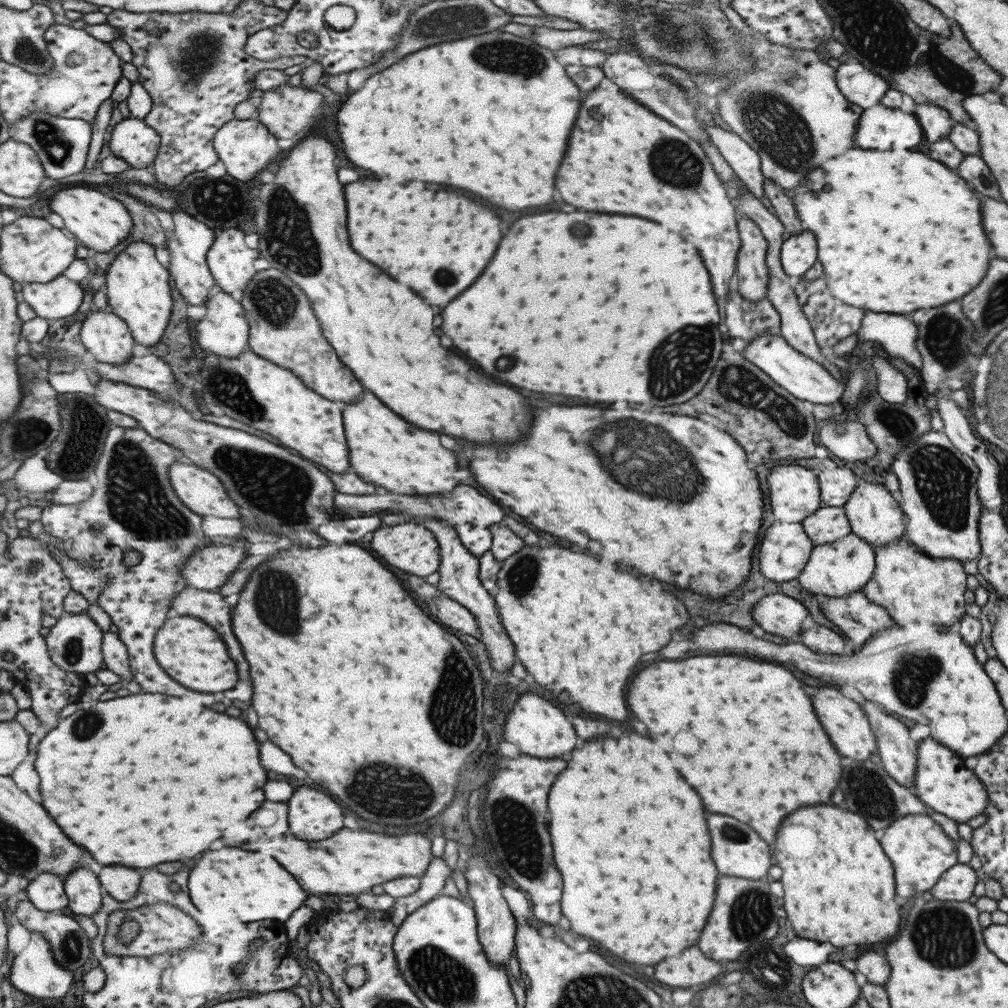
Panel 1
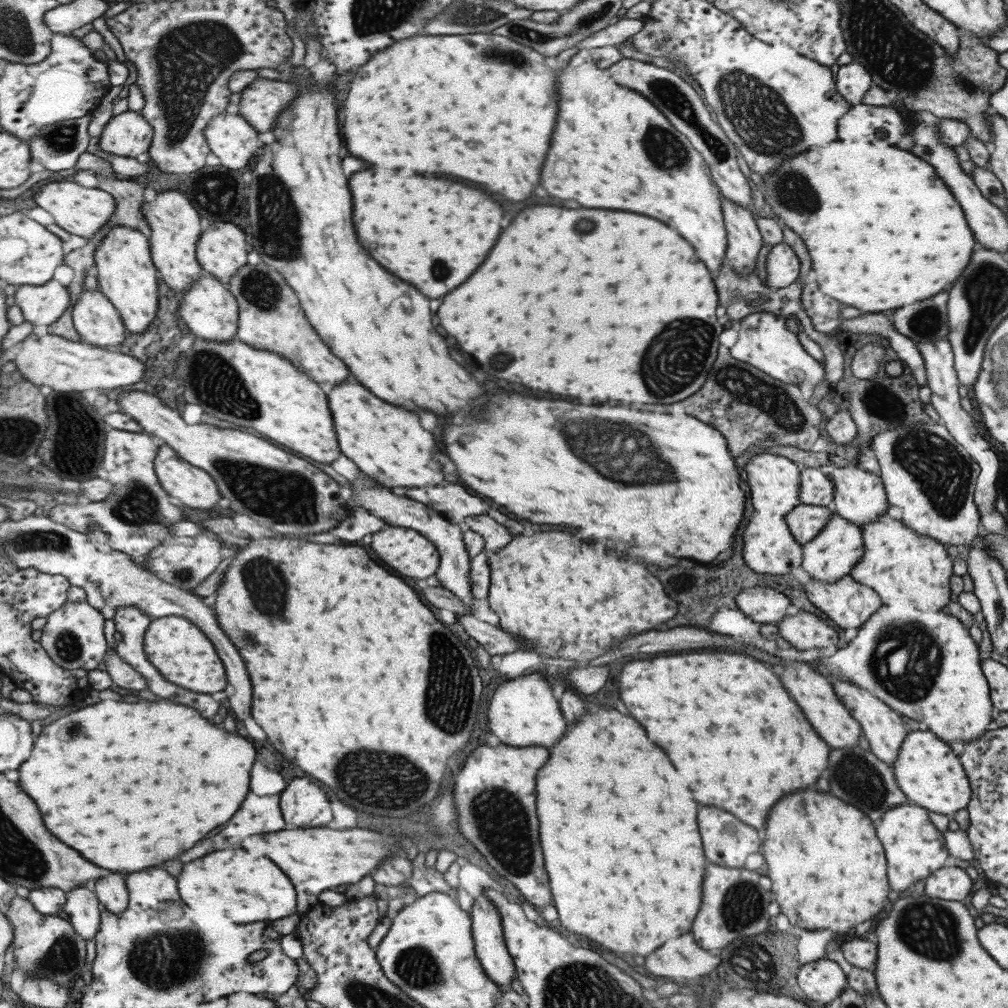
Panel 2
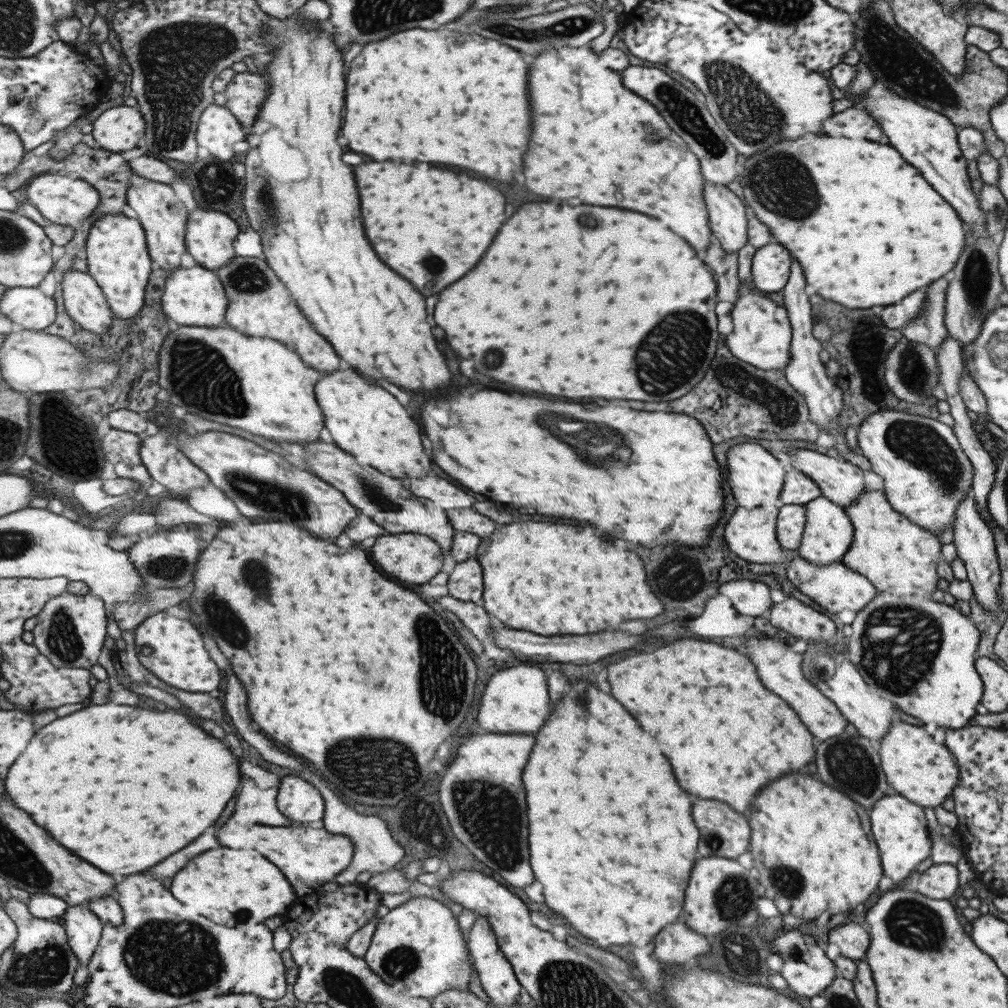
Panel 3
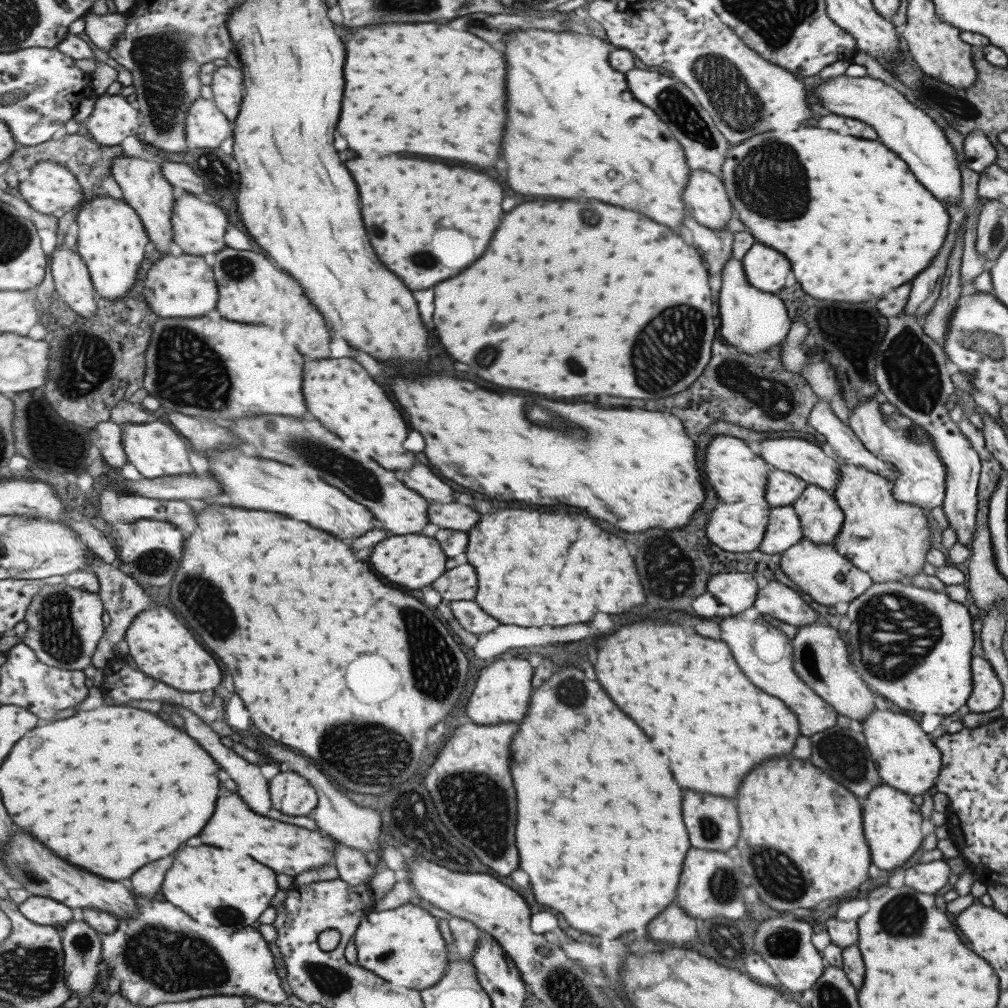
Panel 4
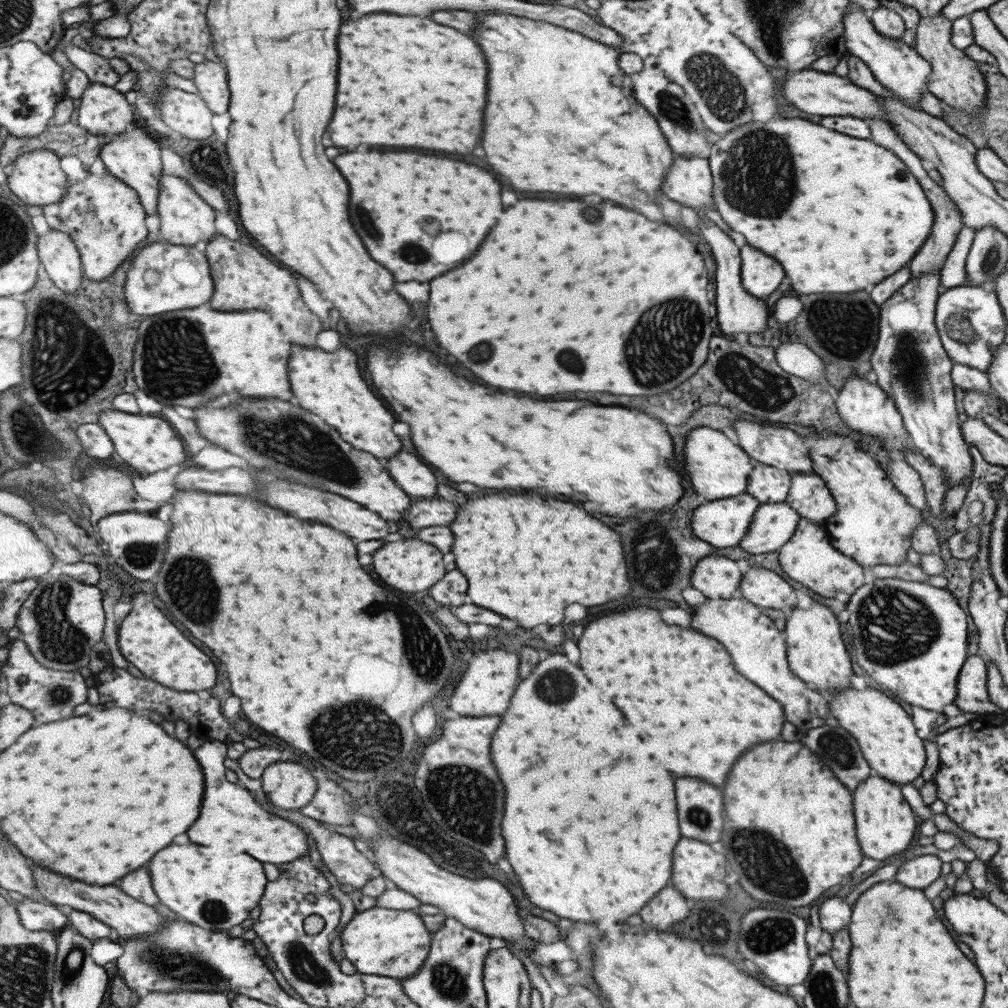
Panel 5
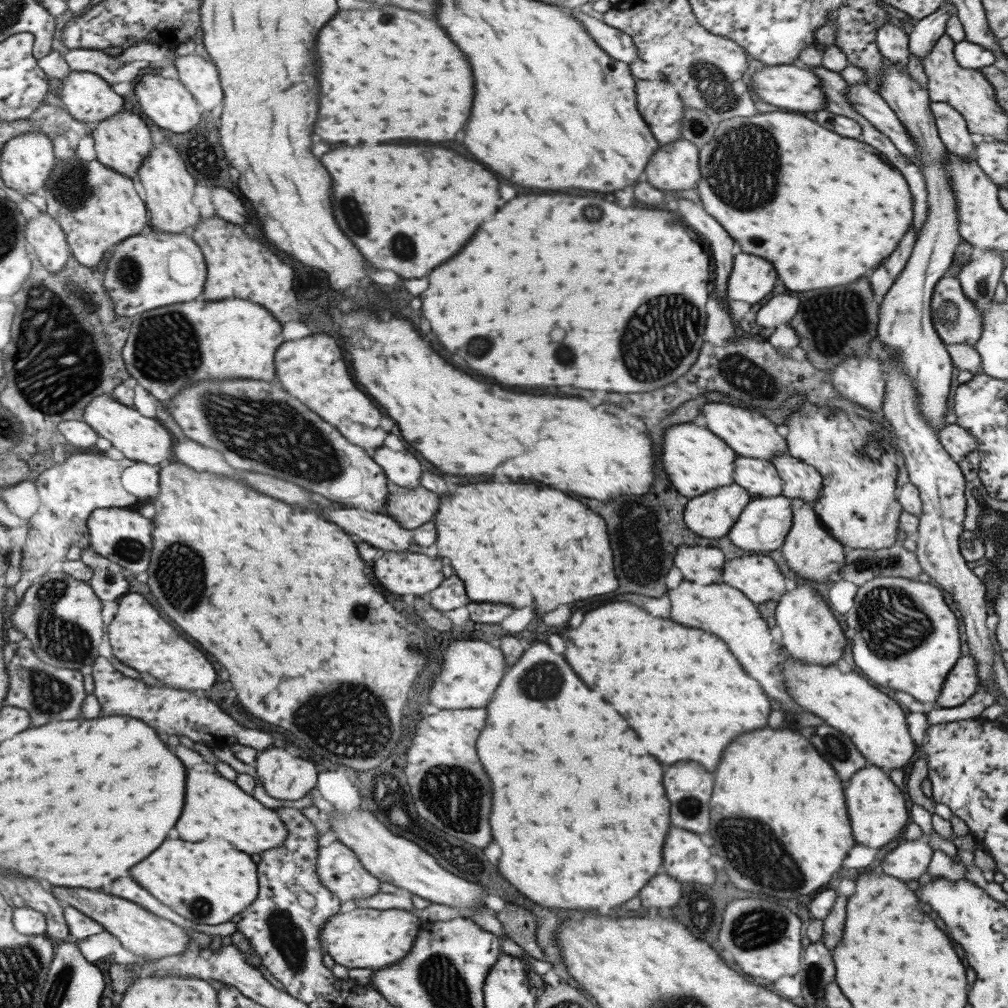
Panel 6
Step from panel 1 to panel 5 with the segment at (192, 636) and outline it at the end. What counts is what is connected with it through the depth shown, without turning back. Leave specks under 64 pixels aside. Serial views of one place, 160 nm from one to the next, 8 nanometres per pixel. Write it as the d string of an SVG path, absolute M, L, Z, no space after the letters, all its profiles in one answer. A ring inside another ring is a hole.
M136 594L131 601L133 607L129 616L118 627L120 649L125 658L163 686L181 692L213 688L217 684L215 662L201 648L197 648L153 602L149 602L145 594Z

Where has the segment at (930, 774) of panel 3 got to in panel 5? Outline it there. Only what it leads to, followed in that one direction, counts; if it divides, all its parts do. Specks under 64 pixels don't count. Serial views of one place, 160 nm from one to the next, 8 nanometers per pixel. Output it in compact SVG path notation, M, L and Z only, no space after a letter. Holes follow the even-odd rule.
M869 685L863 690L845 687L829 694L821 692L821 695L826 697L828 712L831 712L838 725L856 740L873 774L896 785L911 783L920 776L925 764L923 741L917 737L911 719L897 702L877 692L872 686L869 688Z

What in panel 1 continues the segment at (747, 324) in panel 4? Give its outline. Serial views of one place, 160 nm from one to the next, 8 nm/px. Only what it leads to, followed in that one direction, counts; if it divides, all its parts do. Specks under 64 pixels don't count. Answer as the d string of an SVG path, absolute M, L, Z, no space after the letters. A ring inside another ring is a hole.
M765 333L765 336L759 336L757 340L751 340L747 343L741 354L743 359L762 370L775 384L784 388L797 400L822 405L840 403L844 384L833 378L817 362L805 358L803 354L799 354L797 351L793 351L793 348L780 335L771 336L769 333Z

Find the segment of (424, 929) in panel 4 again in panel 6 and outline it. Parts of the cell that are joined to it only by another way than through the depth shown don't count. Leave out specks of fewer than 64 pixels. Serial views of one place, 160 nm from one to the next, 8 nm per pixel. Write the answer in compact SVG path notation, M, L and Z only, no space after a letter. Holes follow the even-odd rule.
M343 908L333 915L321 929L321 943L327 946L327 953L332 957L335 964L350 968L368 968L372 971L379 970L395 964L401 957L407 956L413 946L414 936L419 930L420 920L417 913L403 909L377 910L372 908Z

